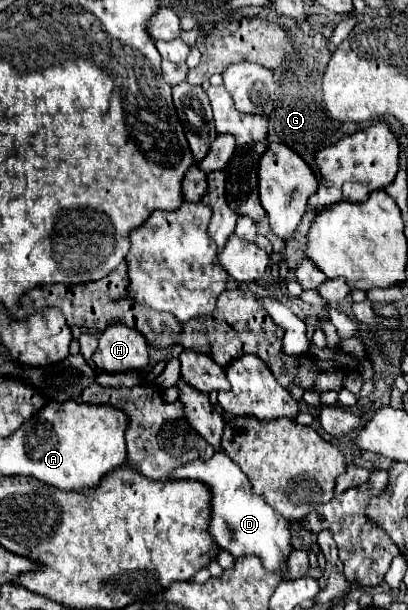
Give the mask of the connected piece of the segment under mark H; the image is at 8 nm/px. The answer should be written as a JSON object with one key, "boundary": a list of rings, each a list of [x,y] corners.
{"boundary":[[[110,325],[100,335],[92,361],[98,369],[110,373],[142,371],[150,363],[146,339],[126,325]]]}

